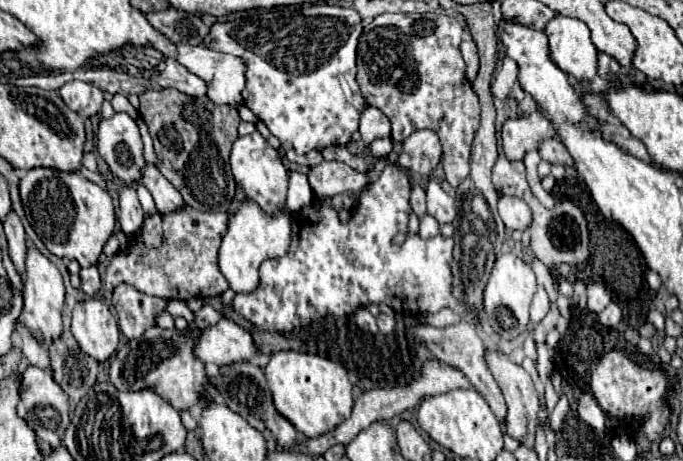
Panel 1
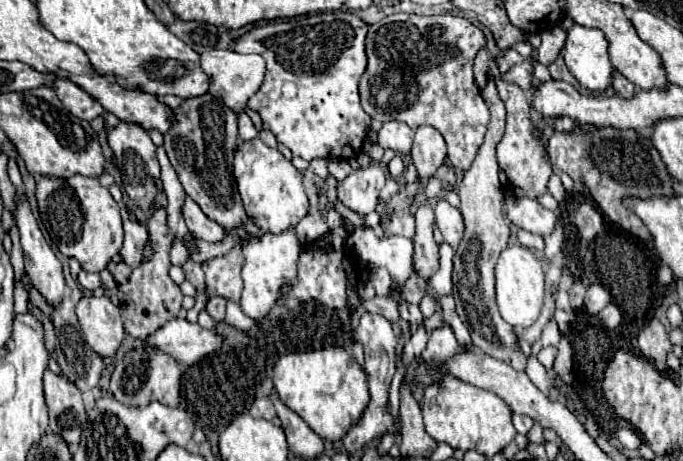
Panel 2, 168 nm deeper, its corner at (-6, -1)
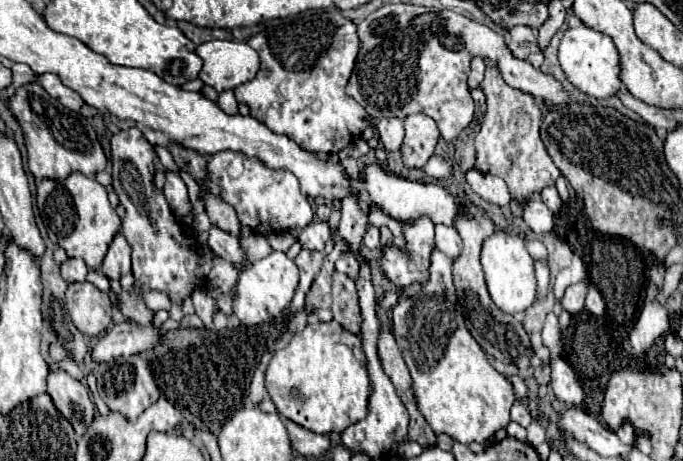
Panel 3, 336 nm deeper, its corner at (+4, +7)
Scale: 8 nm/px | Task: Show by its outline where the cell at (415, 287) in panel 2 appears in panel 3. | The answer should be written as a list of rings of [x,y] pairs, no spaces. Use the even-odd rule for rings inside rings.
[[[427,218],[415,224],[403,224],[405,252],[395,244],[383,248],[381,270],[397,286],[407,288],[415,282],[425,284],[429,280],[429,261],[435,250],[433,242],[433,222]]]

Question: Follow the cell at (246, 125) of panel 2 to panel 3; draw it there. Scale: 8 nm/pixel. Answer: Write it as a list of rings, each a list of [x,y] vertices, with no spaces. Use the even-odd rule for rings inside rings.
[[[223,90],[223,92],[219,94],[217,104],[221,106],[223,112],[229,112],[229,114],[239,112],[239,110],[237,110],[237,100],[235,100],[235,96],[233,96],[233,90]]]

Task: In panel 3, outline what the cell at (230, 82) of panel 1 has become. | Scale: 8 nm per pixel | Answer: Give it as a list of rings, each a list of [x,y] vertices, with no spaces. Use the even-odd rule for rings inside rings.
[[[211,40],[197,46],[197,54],[203,58],[199,78],[217,92],[249,82],[259,68],[259,54],[247,42]]]

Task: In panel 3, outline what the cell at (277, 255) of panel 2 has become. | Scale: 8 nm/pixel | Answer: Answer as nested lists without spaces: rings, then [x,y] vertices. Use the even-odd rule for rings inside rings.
[[[273,252],[263,260],[251,262],[239,272],[239,282],[235,284],[235,304],[233,312],[243,326],[259,326],[283,314],[291,304],[299,284],[299,268],[283,252]]]

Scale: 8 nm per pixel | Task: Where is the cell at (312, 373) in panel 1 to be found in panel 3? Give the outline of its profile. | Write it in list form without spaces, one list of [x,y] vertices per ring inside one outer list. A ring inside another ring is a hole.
[[[335,320],[307,324],[285,348],[273,354],[265,372],[265,388],[283,418],[315,434],[343,432],[367,416],[371,396],[360,337]]]

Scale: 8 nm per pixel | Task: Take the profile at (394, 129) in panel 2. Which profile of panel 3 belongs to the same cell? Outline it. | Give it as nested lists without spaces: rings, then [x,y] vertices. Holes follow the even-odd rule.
[[[383,118],[377,122],[377,132],[379,132],[379,140],[383,142],[385,150],[389,152],[397,152],[401,148],[403,142],[403,120],[399,118]]]

